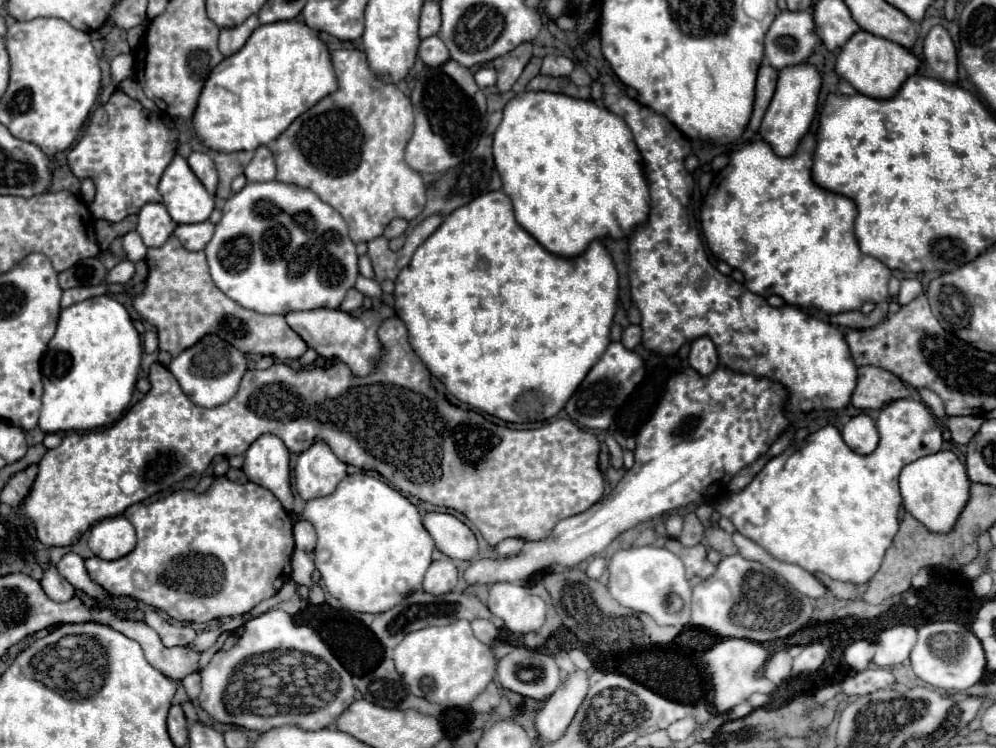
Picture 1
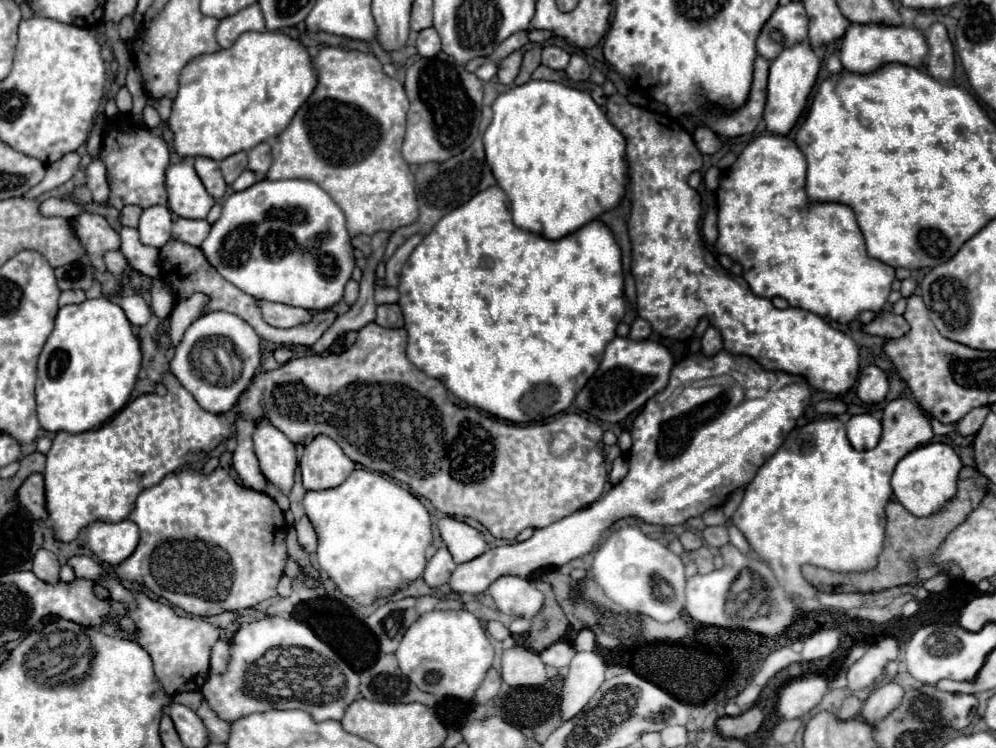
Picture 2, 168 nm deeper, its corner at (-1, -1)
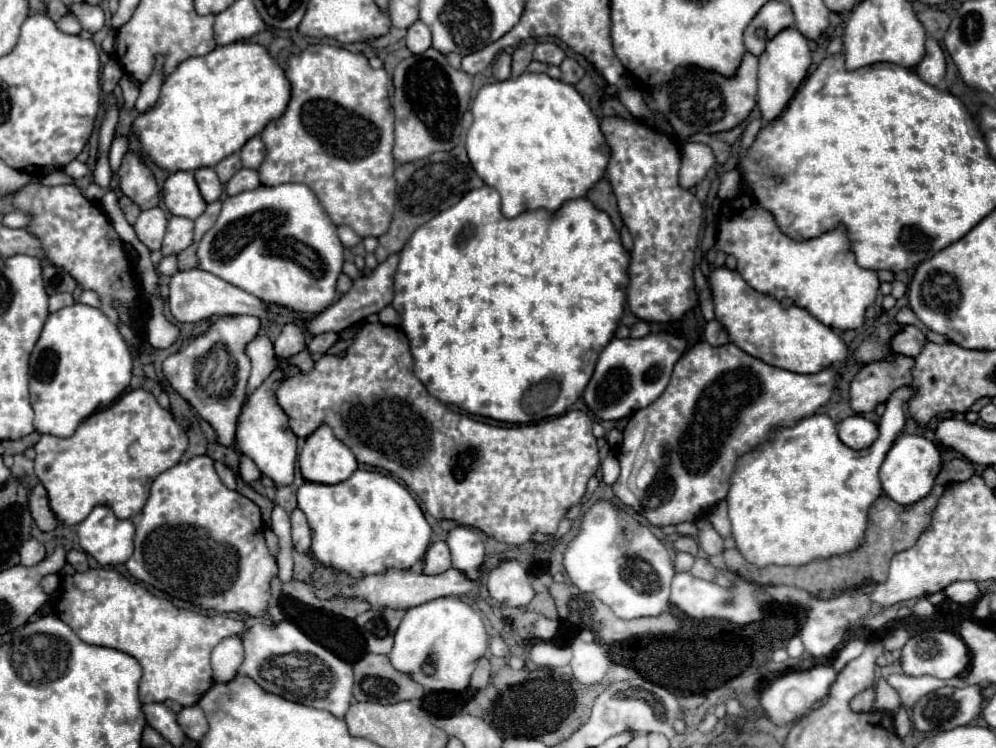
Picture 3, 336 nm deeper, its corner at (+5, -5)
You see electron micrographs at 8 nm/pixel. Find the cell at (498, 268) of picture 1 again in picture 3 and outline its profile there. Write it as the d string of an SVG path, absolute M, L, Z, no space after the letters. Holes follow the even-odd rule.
M483 186L473 192L467 192L455 206L443 210L441 214L425 222L421 228L417 228L417 232L413 232L413 236L409 238L399 256L401 260L395 274L395 298L391 306L399 312L401 328L409 338L409 348L413 356L413 374L425 384L429 394L437 396L443 404L453 404L467 410L469 414L487 416L501 422L531 424L535 420L545 420L555 414L557 416L563 414L585 390L585 384L593 374L593 368L587 368L587 364L595 366L601 348L605 348L605 344L609 344L609 340L615 336L625 306L625 288L629 282L627 276L629 254L621 246L621 238L613 228L609 216L601 210L595 210L587 198L569 200L555 214L549 214L545 210L533 210L523 212L521 216L509 220L501 214L501 198L497 190Z

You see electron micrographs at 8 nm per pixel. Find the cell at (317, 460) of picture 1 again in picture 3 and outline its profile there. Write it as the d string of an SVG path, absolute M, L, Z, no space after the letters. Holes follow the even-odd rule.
M329 426L317 428L299 454L299 470L307 482L339 484L357 470L351 450L341 444Z

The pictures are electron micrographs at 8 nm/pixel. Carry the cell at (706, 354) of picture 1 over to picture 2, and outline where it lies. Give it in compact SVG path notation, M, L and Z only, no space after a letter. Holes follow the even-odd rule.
M713 326L707 328L707 332L703 334L703 340L701 340L701 348L703 348L703 354L707 354L707 356L717 354L723 348L721 332L717 328L713 328Z

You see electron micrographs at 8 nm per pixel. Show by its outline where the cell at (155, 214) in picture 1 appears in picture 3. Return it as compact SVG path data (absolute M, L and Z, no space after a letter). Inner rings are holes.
M151 208L151 210L143 210L135 222L135 232L137 238L151 250L159 250L165 230L167 230L167 216L161 208Z

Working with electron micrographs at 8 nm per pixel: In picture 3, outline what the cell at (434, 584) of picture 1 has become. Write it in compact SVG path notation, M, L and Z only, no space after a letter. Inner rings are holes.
M435 542L431 544L431 548L425 554L425 564L423 564L423 574L435 576L441 574L445 570L451 568L451 556L449 556L449 548L445 542Z

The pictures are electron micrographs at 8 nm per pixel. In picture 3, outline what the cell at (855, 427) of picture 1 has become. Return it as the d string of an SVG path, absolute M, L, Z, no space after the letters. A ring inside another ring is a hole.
M851 416L839 422L839 438L845 446L853 450L869 448L877 436L879 436L877 426L863 416Z

